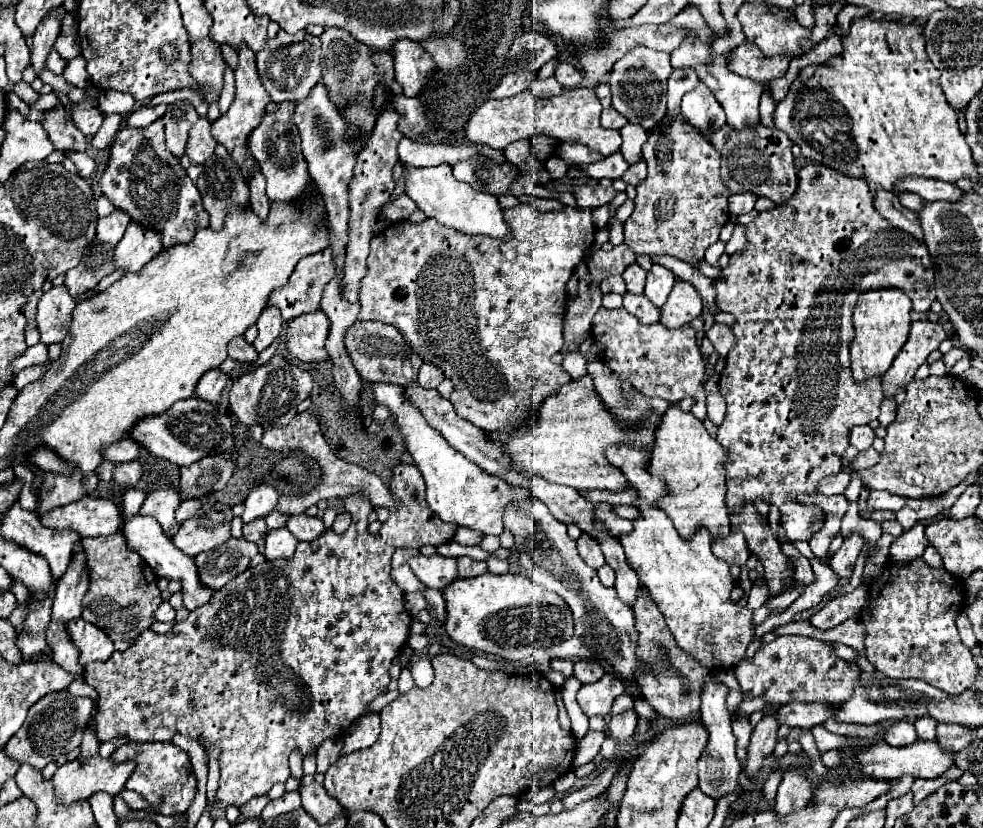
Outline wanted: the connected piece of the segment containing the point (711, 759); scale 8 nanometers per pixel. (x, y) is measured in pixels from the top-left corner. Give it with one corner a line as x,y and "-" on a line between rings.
710,674
708,682
704,686
702,692
702,722
706,724
708,730
708,746
702,752
702,758
698,760
698,776
700,776
700,788
710,796
710,798
722,798
730,792
734,792
738,788
738,774
742,772
742,768
738,766
738,758
734,752
734,734
730,730
730,712
726,708
726,694
728,688
718,684
716,676

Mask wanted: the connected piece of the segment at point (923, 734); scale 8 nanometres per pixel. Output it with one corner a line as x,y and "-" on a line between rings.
930,716
918,718
914,722
914,728
916,728
920,740
934,740
934,736
936,736
936,720

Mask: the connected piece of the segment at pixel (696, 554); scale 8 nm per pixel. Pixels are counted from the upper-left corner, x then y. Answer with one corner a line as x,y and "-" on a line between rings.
610,446
606,450
608,462
624,472
628,486
638,494
634,506
638,508
640,516
632,522
632,532
618,538
624,546
626,560
650,592
684,652
710,670
718,670
722,664
736,666
744,658
754,636
752,610
738,608
734,602
730,602
730,592
734,588
730,566
712,554
710,532
700,528
690,540
684,540
676,532
666,512
658,508
658,500
670,490
662,476
652,476
648,472
650,454
650,448
630,446

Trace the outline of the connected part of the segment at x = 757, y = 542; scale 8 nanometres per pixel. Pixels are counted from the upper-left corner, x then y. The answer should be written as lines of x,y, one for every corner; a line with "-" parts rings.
750,500
742,504
742,510
730,512
730,526
746,536
748,548
762,560
770,594
782,592
786,582
794,580
794,572
788,568
788,558
780,550
780,542
770,530
768,518
760,516

